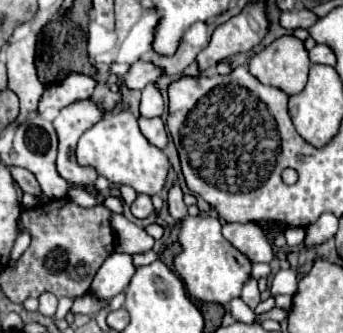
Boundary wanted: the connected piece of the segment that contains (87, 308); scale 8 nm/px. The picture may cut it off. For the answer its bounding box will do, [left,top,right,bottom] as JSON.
[71,293,105,317]

